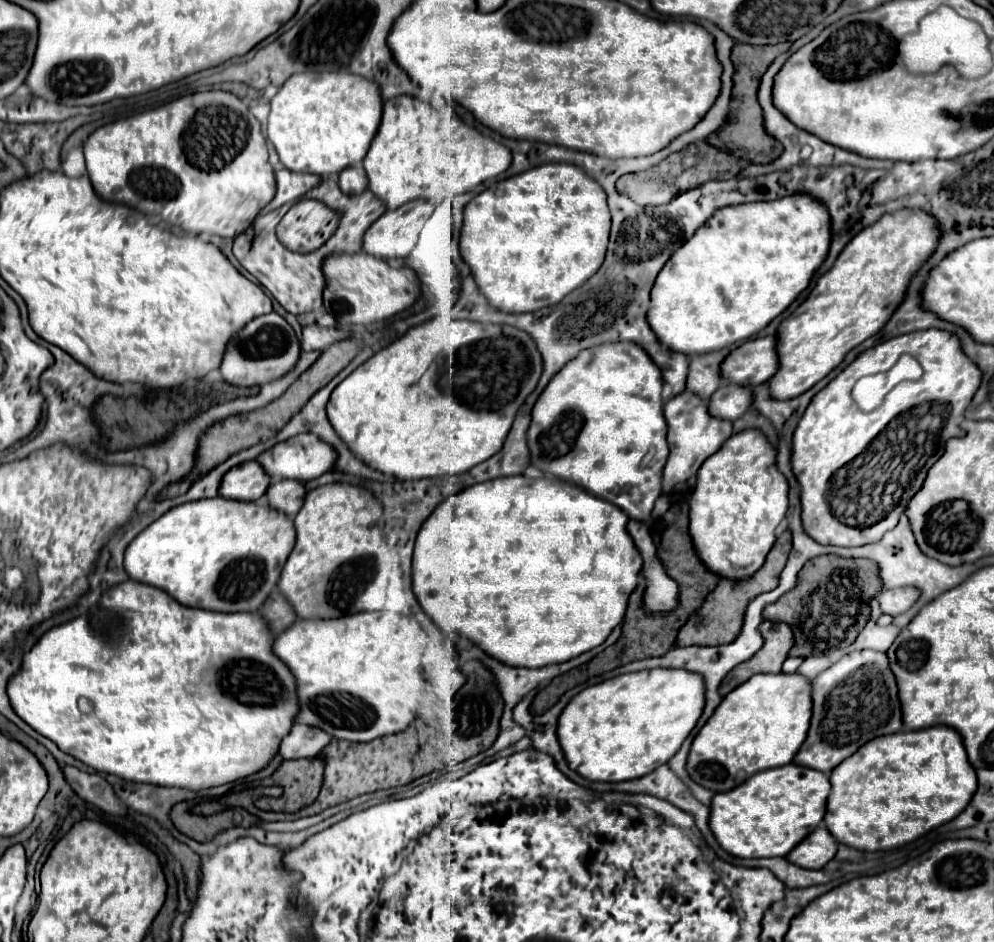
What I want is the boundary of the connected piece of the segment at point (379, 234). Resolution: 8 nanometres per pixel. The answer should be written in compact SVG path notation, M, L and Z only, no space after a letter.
M412 201L402 209L386 211L364 233L362 251L378 259L406 257L414 247L414 219L430 215L432 209L426 201Z

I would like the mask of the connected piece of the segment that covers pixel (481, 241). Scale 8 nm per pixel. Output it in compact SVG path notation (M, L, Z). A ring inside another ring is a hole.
M548 163L494 183L464 207L460 255L490 307L502 313L532 313L556 305L600 269L608 233L610 213L604 189L574 165Z

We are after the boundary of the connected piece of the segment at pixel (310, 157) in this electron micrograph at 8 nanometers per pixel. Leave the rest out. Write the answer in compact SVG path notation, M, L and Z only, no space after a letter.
M298 73L274 95L266 133L286 169L328 177L364 159L380 117L382 97L372 81L348 73Z

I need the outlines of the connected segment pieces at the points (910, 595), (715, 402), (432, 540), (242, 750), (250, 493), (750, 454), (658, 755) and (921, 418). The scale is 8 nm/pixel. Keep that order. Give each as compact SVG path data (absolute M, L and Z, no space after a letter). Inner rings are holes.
M902 587L902 589L890 589L878 595L878 603L882 613L886 615L900 615L906 609L910 609L914 605L914 601L918 599L918 591L914 587Z
M722 383L710 397L708 411L712 417L724 421L736 421L738 417L744 415L750 403L752 403L752 395L746 387L738 387L734 383Z
M524 475L518 477L500 477L498 481L486 481L472 485L458 495L448 497L444 503L440 503L434 513L424 521L416 547L412 557L412 591L422 607L422 611L440 627L444 635L456 633L458 637L464 637L472 641L476 647L480 647L484 653L488 653L492 659L504 663L504 665L526 665L526 667L546 667L552 663L564 663L568 659L574 659L606 641L610 631L622 621L628 605L630 593L636 589L638 573L642 559L626 531L628 517L614 505L596 499L594 495L586 493L584 489L578 489L570 483L560 483L552 479L528 479Z
M124 581L120 585L110 587L100 597L98 607L118 617L116 629L102 633L90 625L86 615L80 615L64 625L58 625L46 631L40 637L40 641L24 655L18 673L10 677L8 687L6 687L10 705L24 723L28 723L36 733L50 739L52 743L58 745L60 751L82 761L84 765L100 773L110 773L110 775L116 775L120 779L134 781L134 783L170 785L170 787L184 787L184 789L198 791L198 789L208 789L208 787L216 787L216 785L224 785L224 783L248 777L268 765L270 757L278 751L278 741L282 741L282 737L294 725L294 713L298 713L298 699L294 693L294 677L290 669L272 653L270 631L266 629L266 621L262 621L258 613L216 613L216 611L182 607L168 593L150 585L136 583L136 581ZM80 697L86 697L94 703L92 715L82 715L78 711Z
M250 461L238 467L232 467L224 475L218 495L234 501L256 501L266 493L268 483L270 481L266 481L266 473L258 469L258 463Z
M756 429L732 435L726 445L722 445L722 449L714 453L714 457L708 457L708 461L698 469L696 489L688 497L688 507L692 547L706 569L730 581L744 581L746 577L752 577L772 549L776 541L776 527L788 511L788 483L774 465L774 449L766 437Z
M646 669L624 673L622 677L612 677L598 685L586 687L566 705L558 719L558 741L570 769L588 781L620 783L638 779L654 771L658 765L664 765L680 749L682 741L688 737L698 717L702 715L702 707L702 677L696 673L678 669Z
M928 329L894 337L860 353L842 373L838 373L822 391L814 395L792 437L790 465L792 473L800 483L804 533L820 545L838 547L860 547L880 541L886 531L894 529L894 525L906 509L906 503L922 487L928 469L942 457L944 441L954 435L958 419L968 409L978 385L978 367L962 353L958 339L940 329ZM904 353L912 355L922 365L922 377L918 381L904 381L904 389L892 389L890 397L876 411L862 413L850 397L854 383L864 375L888 371L894 365L894 359L898 359Z

